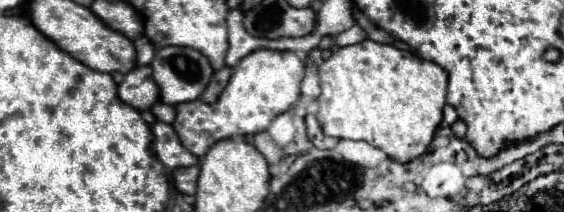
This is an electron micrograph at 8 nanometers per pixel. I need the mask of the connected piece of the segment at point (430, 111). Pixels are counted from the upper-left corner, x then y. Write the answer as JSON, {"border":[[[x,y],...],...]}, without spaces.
{"border":[[[366,39],[356,45],[340,47],[336,53],[332,53],[330,59],[326,59],[318,67],[318,73],[322,93],[318,97],[320,107],[316,119],[324,135],[366,141],[372,147],[382,149],[396,163],[410,163],[426,153],[438,125],[442,123],[442,109],[446,105],[448,73],[440,65],[426,59],[418,59],[416,55],[402,51],[394,45],[382,45],[372,39]]]}

